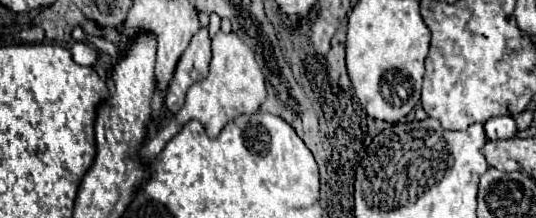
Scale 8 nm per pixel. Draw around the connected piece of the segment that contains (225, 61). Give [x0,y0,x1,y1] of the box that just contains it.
[142,32,266,162]

